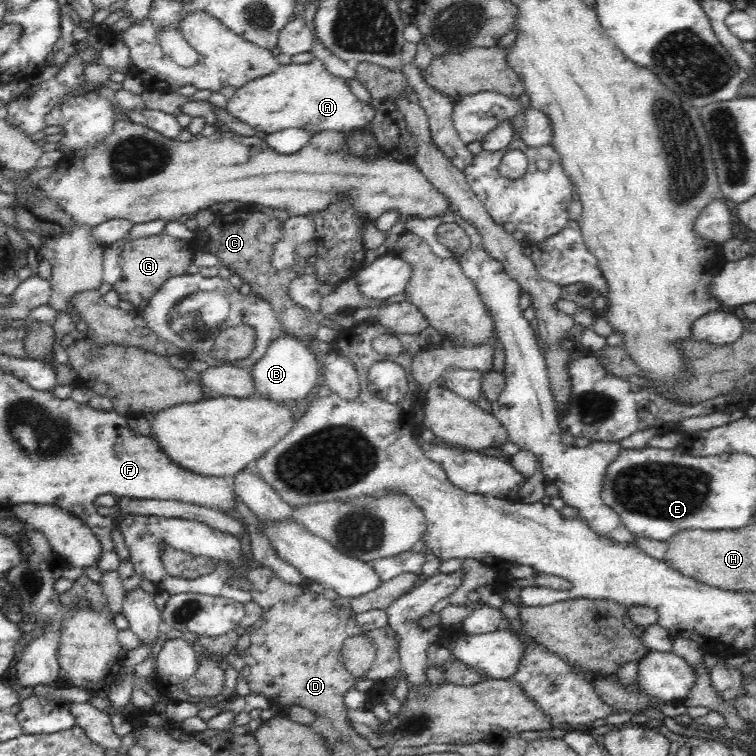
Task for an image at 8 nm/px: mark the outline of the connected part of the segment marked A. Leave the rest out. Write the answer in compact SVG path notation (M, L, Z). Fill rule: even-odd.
M312 57L306 64L280 65L268 76L250 80L242 88L237 88L234 95L227 100L226 112L232 117L250 124L256 131L267 134L286 130L286 128L300 128L312 134L325 130L345 134L355 128L367 126L376 115L376 110L372 106L364 104L352 93L346 80L346 78L330 73L317 57Z

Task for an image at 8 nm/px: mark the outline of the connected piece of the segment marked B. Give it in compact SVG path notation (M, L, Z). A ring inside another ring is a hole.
M282 335L270 344L266 355L258 360L258 363L252 368L252 372L257 389L256 394L278 402L304 400L317 382L321 381L318 376L317 361L308 347L308 343L288 335Z

